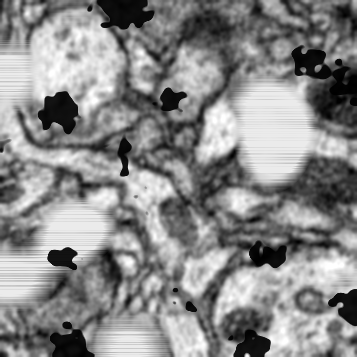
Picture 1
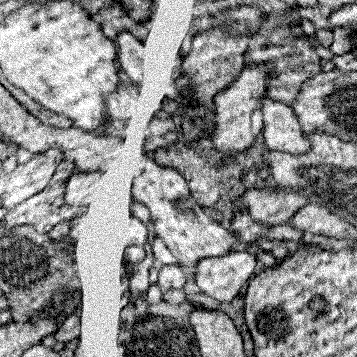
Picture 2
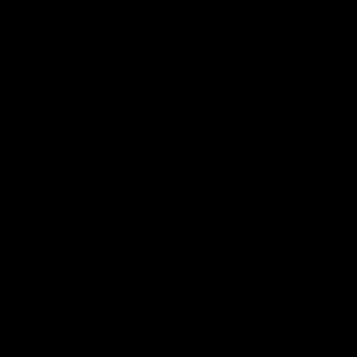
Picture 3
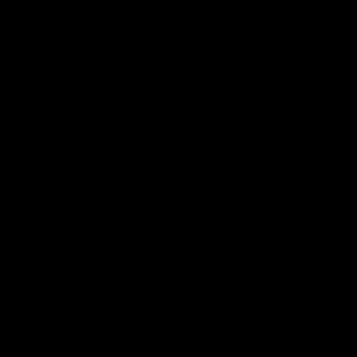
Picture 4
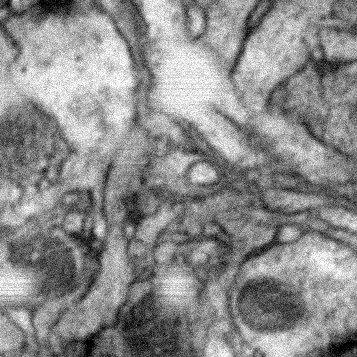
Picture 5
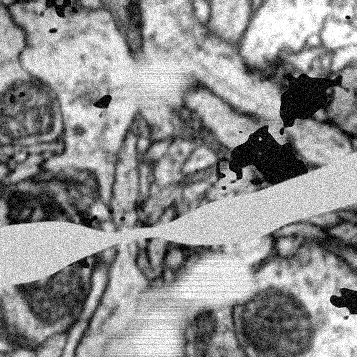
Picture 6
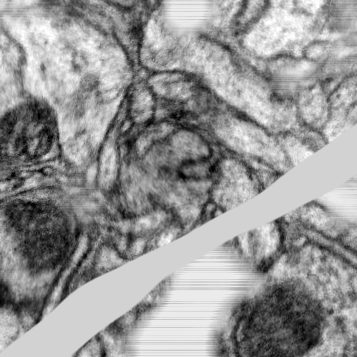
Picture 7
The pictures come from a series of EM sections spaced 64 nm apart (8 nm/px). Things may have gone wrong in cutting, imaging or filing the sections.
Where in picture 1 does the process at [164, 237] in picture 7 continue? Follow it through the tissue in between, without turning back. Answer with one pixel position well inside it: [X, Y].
[153, 286]

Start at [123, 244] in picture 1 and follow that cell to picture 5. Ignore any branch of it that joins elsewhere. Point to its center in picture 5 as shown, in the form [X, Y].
[74, 65]

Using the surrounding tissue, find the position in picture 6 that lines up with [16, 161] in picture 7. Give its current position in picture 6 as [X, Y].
[15, 139]

